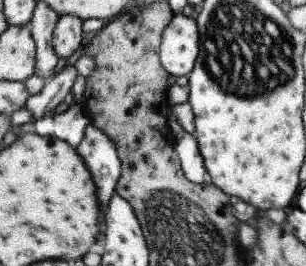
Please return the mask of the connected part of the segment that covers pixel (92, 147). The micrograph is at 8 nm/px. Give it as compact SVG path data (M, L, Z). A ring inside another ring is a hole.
M93 123L87 126L83 142L76 148L89 171L93 181L97 181L97 195L101 201L101 228L105 229L105 215L109 203L116 195L117 186L122 175L121 159L111 137L103 133Z

